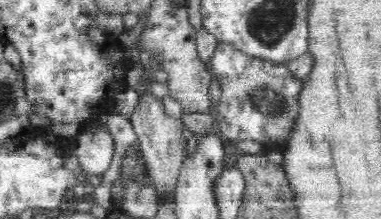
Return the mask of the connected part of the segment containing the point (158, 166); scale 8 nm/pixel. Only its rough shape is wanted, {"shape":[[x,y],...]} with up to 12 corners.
{"shape":[[140,92],[129,118],[160,200],[189,155],[183,122]]}

